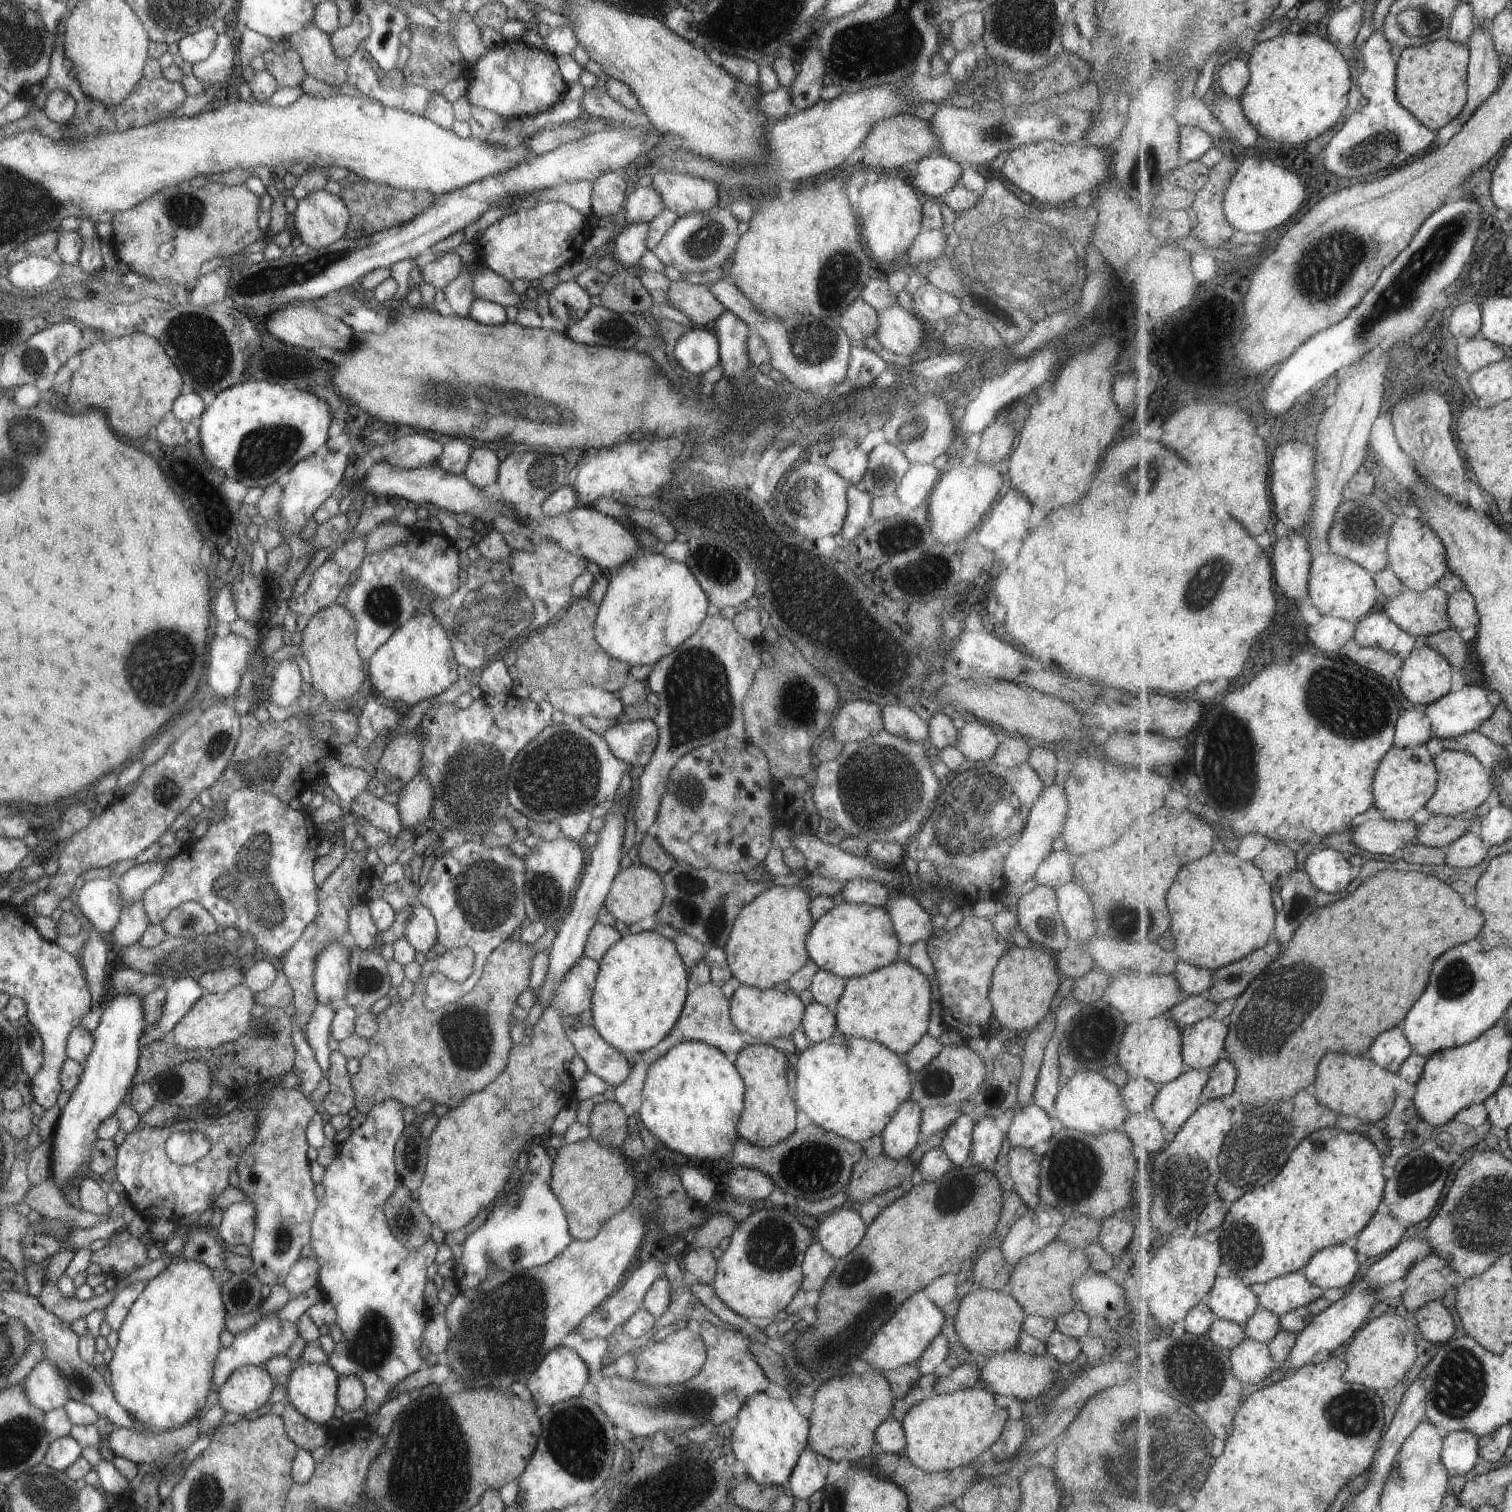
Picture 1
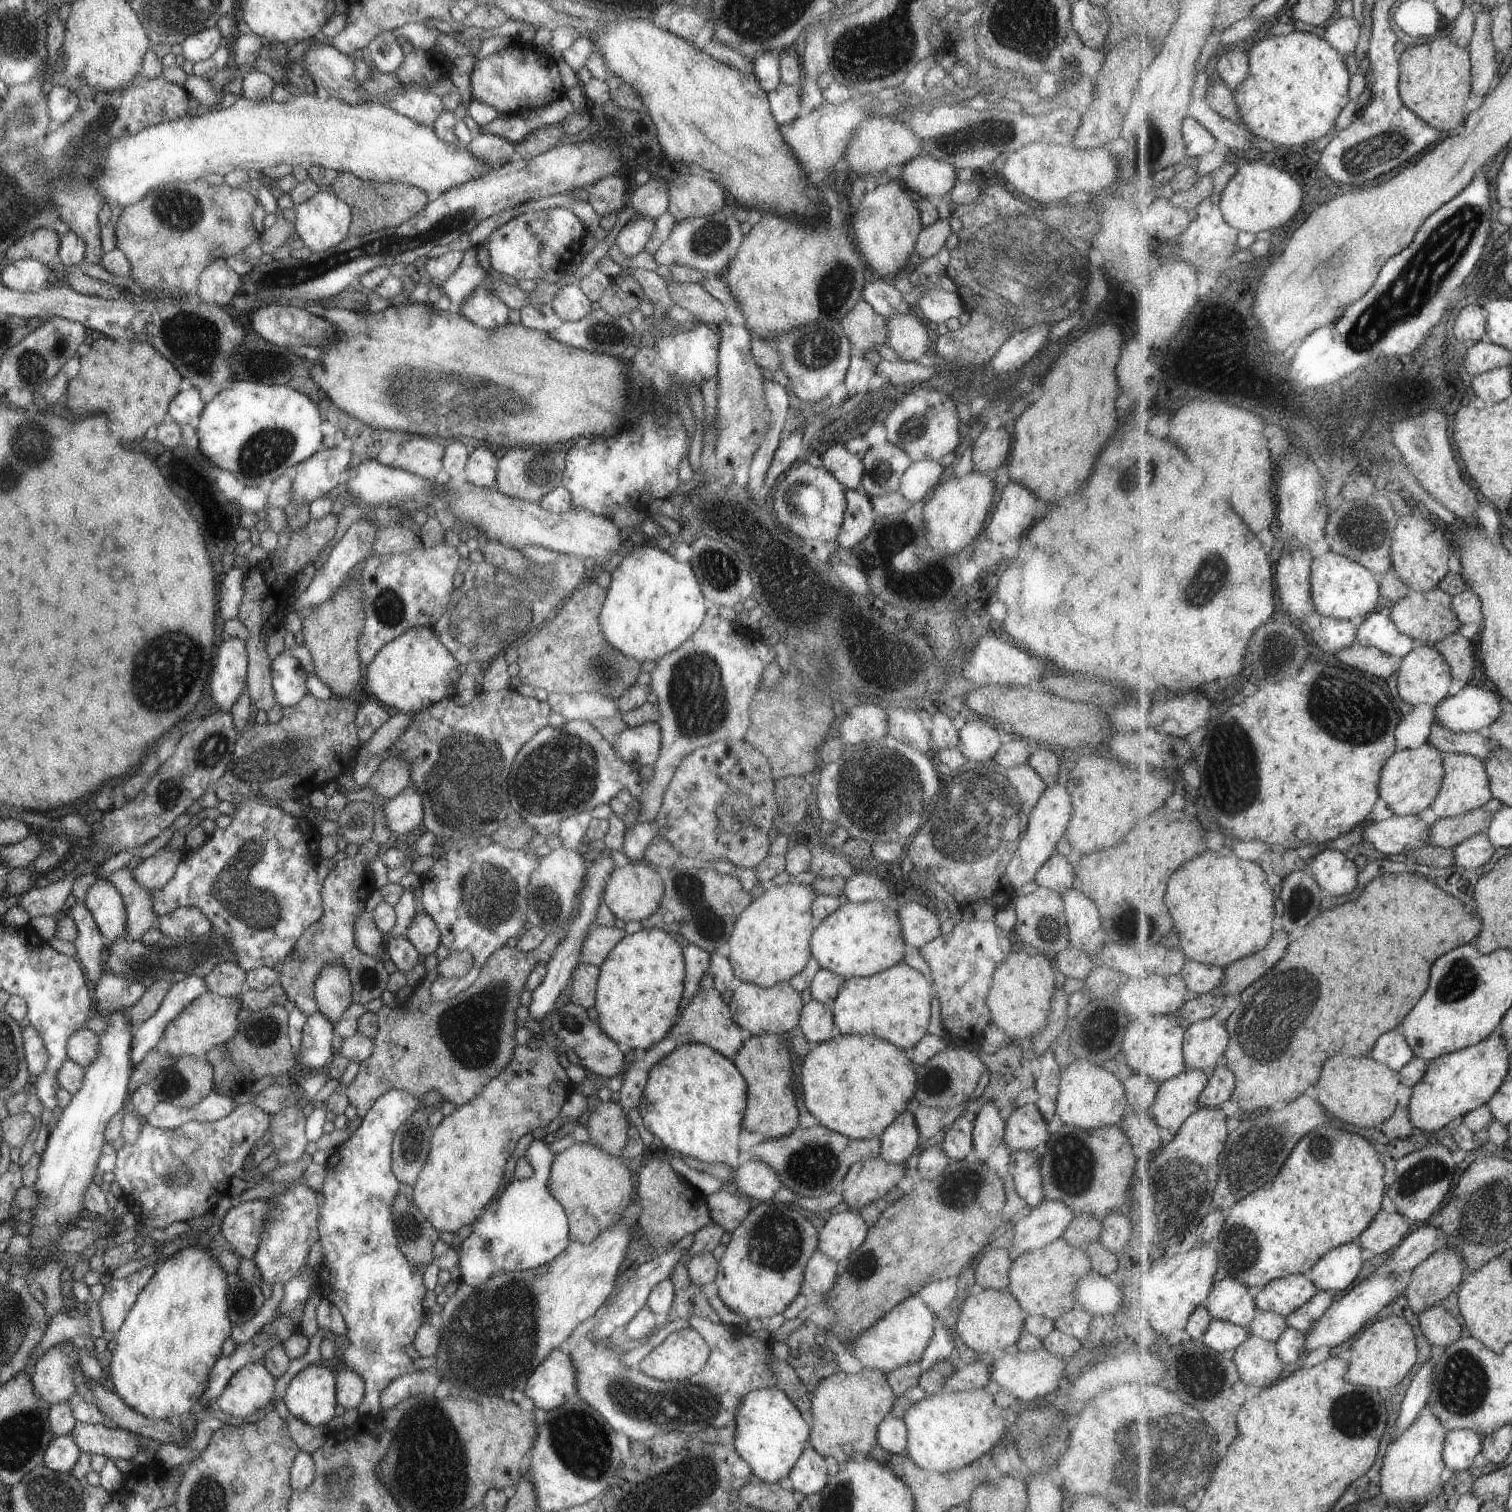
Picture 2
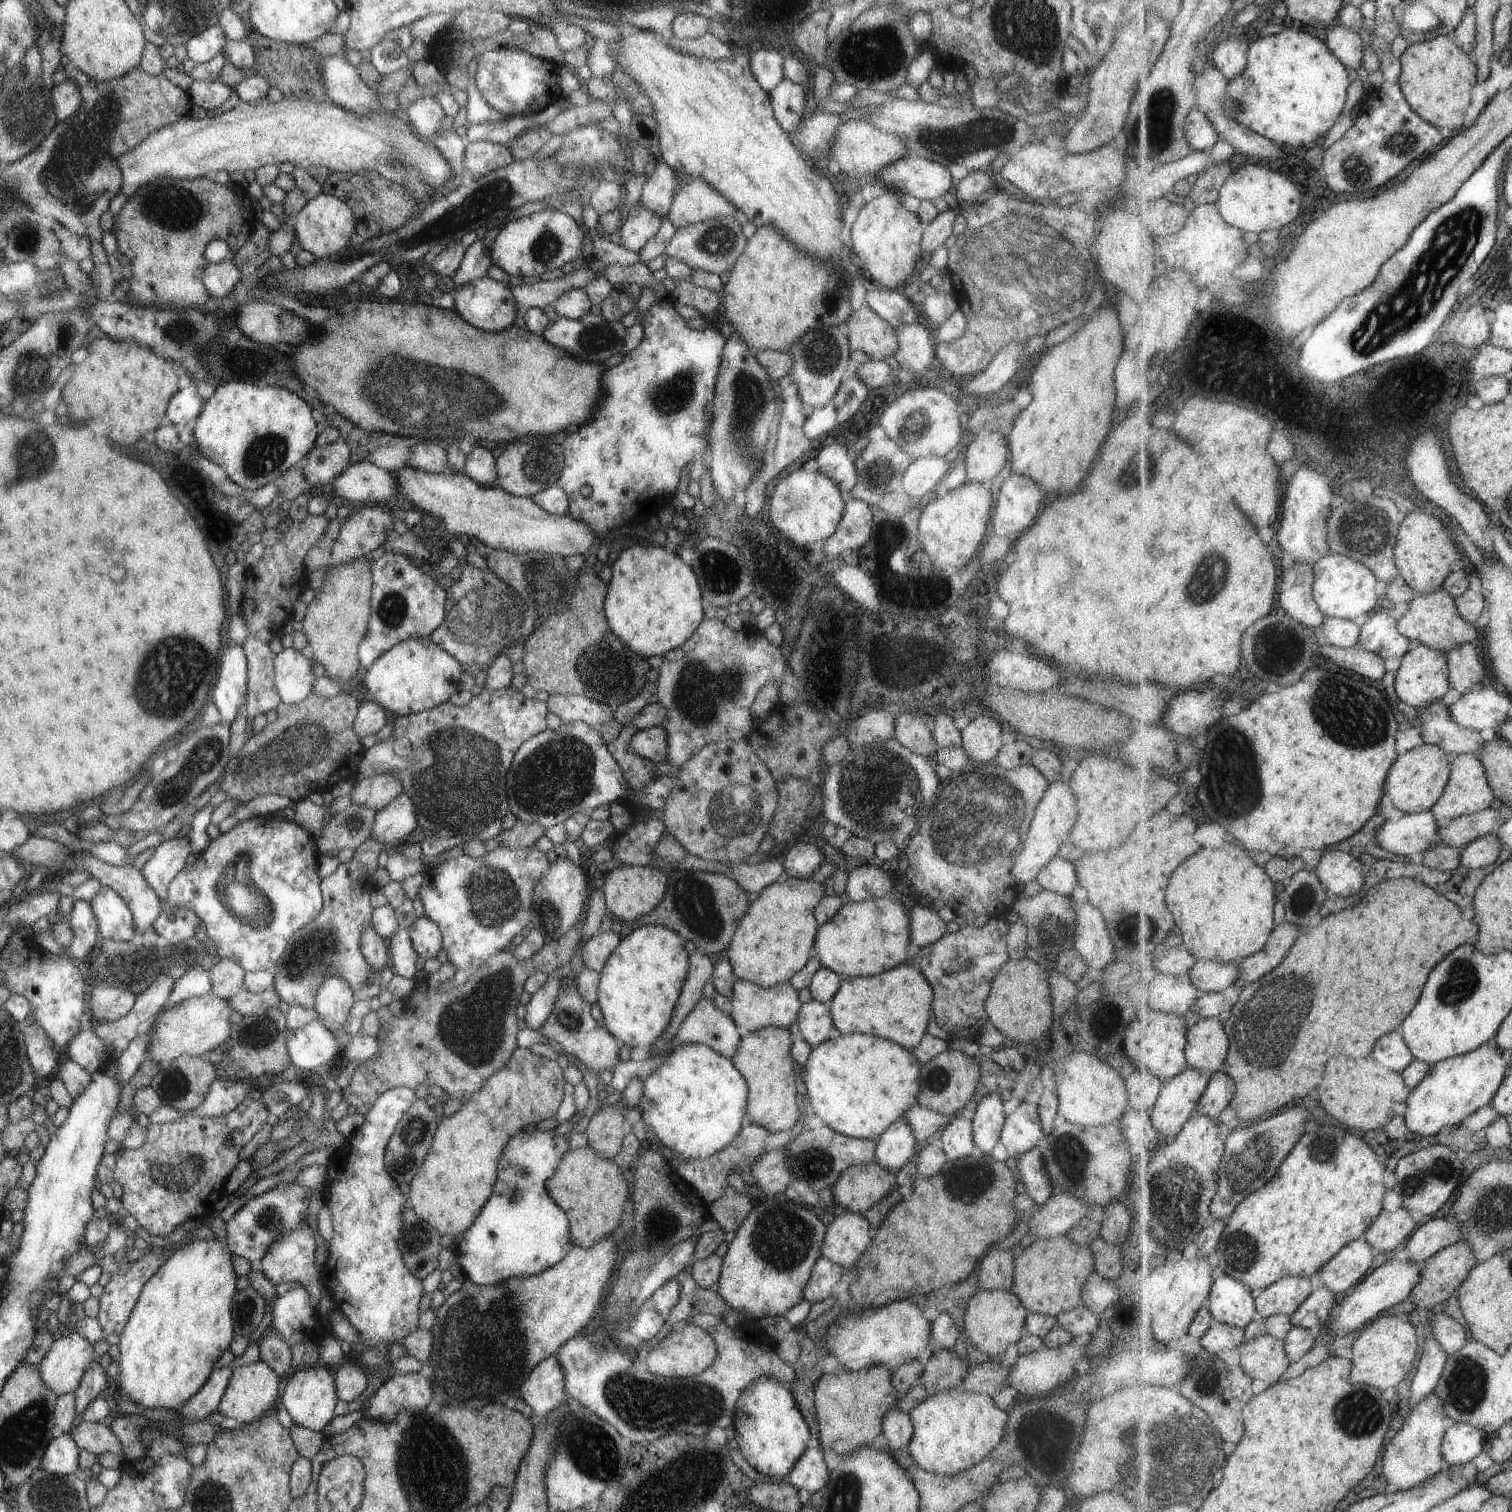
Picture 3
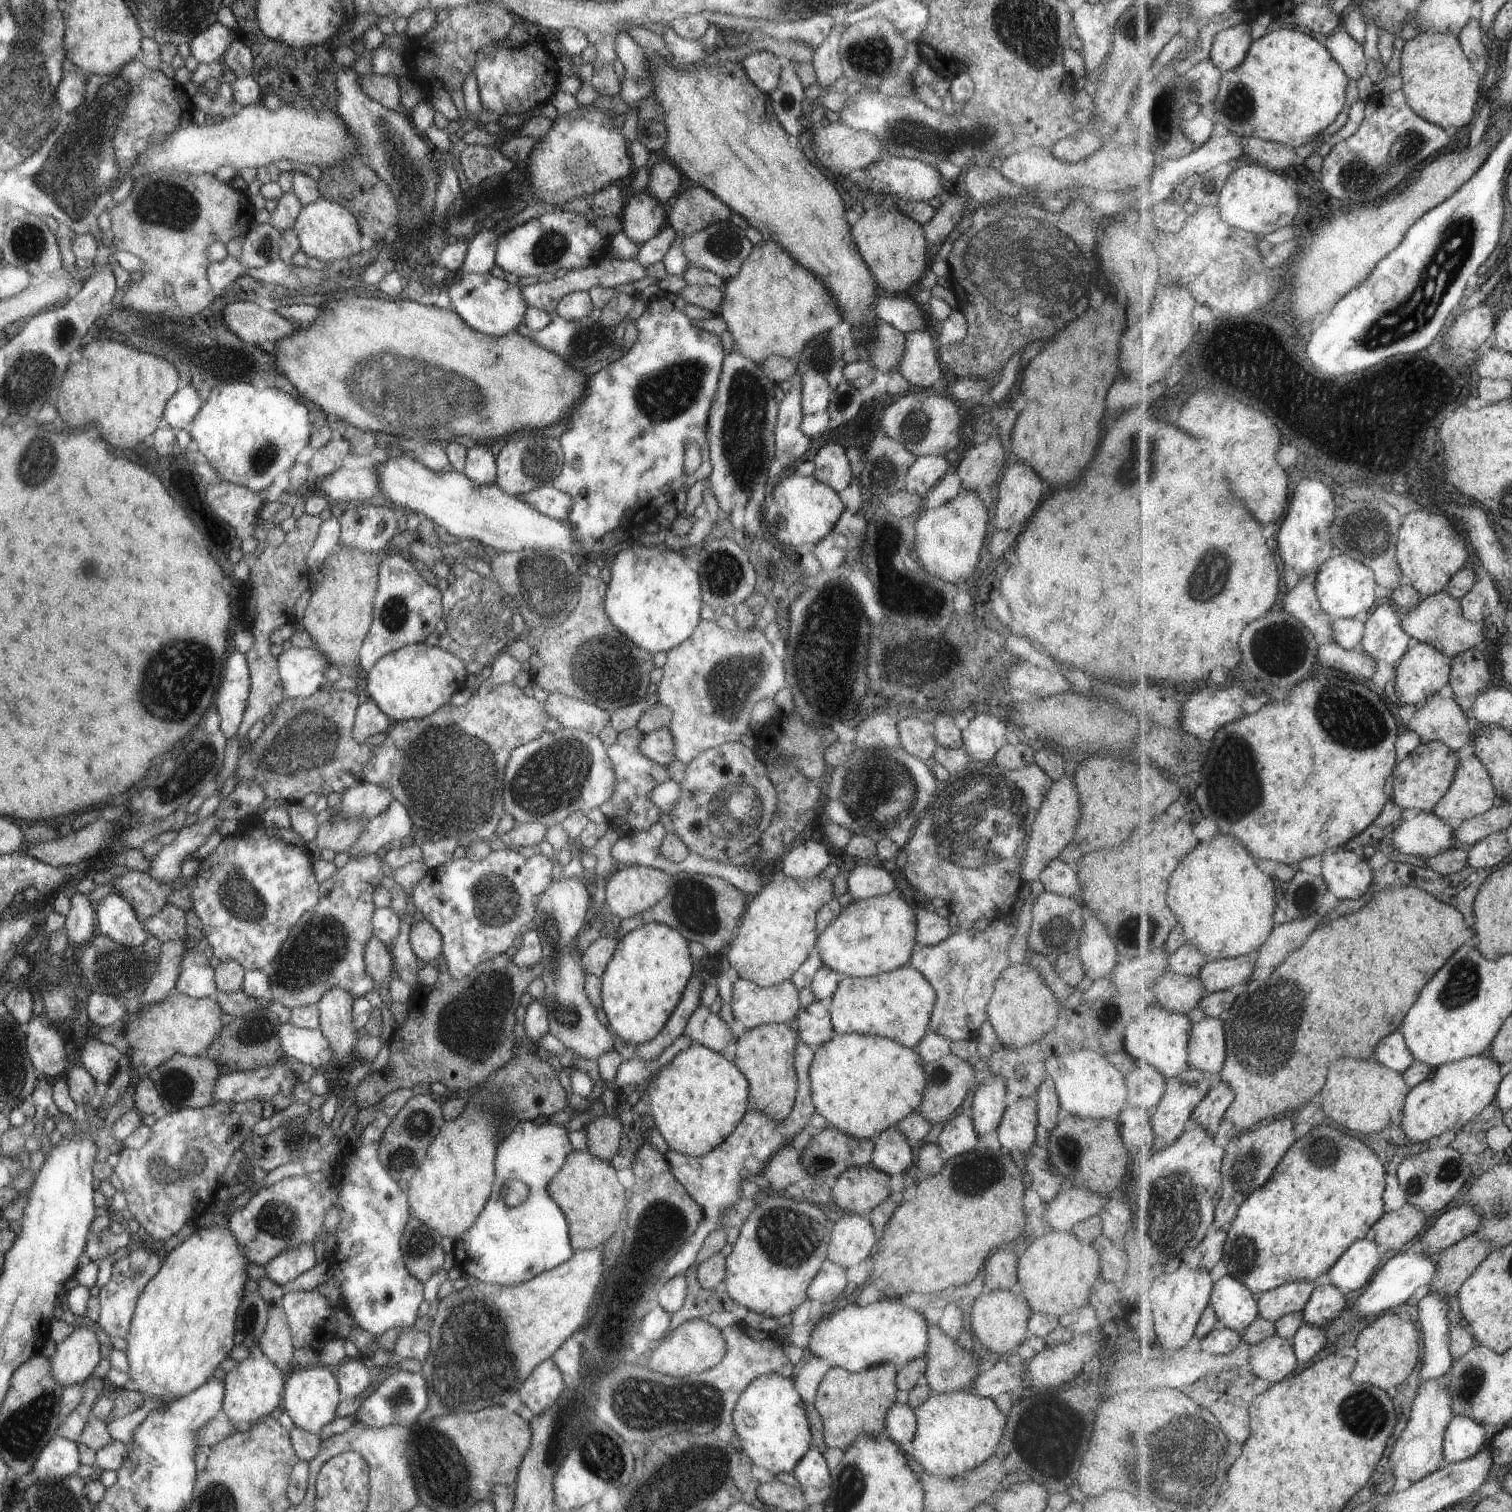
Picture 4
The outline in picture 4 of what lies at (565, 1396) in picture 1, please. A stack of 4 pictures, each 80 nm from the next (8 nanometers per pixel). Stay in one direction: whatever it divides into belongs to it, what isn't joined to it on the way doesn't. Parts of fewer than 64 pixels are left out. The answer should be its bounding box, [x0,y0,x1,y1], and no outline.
[516,1358,564,1416]

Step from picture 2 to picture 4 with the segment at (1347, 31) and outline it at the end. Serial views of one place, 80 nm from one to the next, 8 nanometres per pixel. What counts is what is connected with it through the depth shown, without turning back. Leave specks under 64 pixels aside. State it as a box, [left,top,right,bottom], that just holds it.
[1325,27,1367,81]

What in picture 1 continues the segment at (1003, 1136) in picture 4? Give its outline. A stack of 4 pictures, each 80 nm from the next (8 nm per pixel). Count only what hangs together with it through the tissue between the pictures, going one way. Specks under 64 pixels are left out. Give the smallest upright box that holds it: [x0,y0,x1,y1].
[1006,1103,1053,1149]

